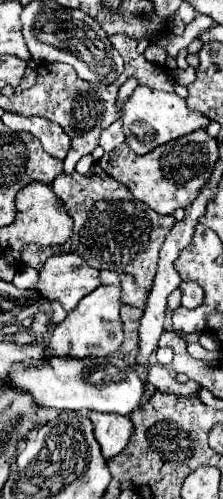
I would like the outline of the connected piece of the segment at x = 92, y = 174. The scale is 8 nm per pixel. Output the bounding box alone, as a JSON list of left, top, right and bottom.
[21,165,175,291]

